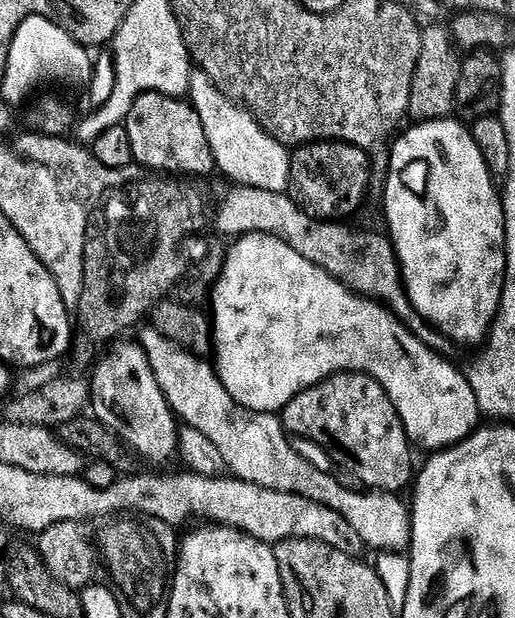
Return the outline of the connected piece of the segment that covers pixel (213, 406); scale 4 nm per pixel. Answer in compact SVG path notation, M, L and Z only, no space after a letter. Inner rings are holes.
M147 328L140 338L138 345L143 347L145 356L149 360L149 368L171 405L176 419L184 426L197 428L209 439L210 443L221 452L223 465L234 477L243 482L252 482L265 488L273 488L277 492L289 492L303 496L313 502L320 502L333 512L337 512L353 526L353 532L361 536L364 547L375 552L403 552L411 544L411 511L406 501L402 502L399 494L384 494L382 492L362 492L354 494L351 490L343 490L343 486L331 474L322 474L311 462L306 462L293 447L290 446L288 435L283 429L283 423L275 414L255 414L252 410L244 410L229 396L229 392L219 383L218 377L213 373L212 367L203 363L202 357L196 356L186 350L179 350L161 332Z

